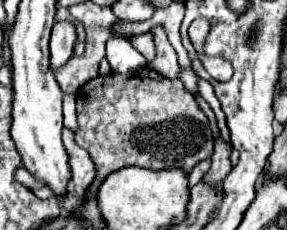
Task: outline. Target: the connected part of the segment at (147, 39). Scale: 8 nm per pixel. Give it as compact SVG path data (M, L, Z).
M146 31L146 33L142 33L142 35L136 35L136 37L132 37L130 41L132 41L132 45L134 45L148 61L154 59L156 49L154 49L154 35L152 35L152 31Z

